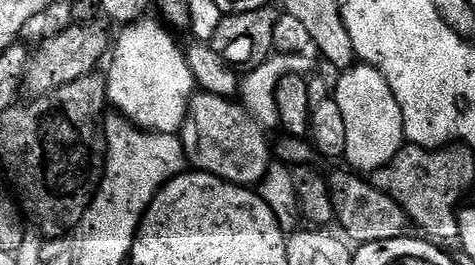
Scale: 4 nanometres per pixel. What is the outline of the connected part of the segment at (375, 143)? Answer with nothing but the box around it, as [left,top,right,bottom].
[335,63,406,174]

